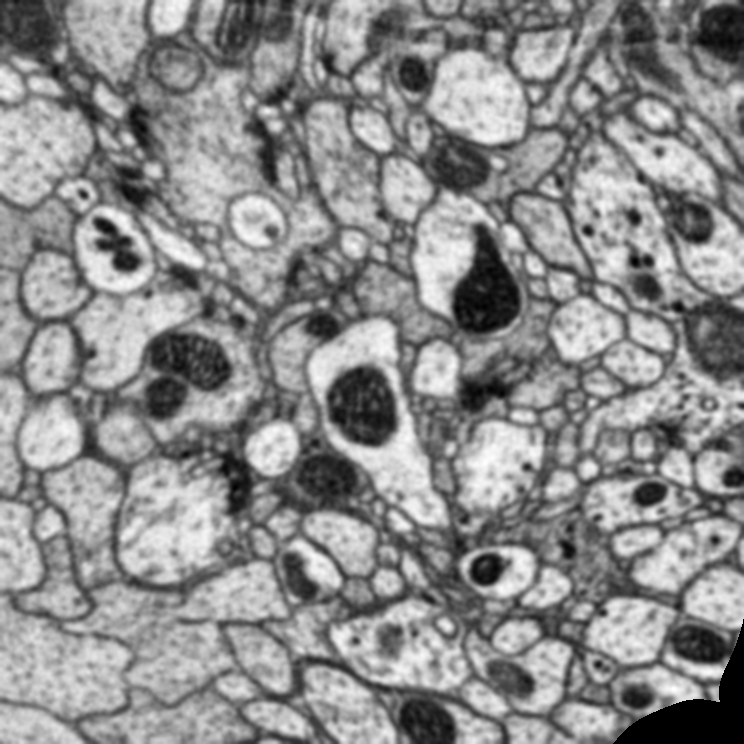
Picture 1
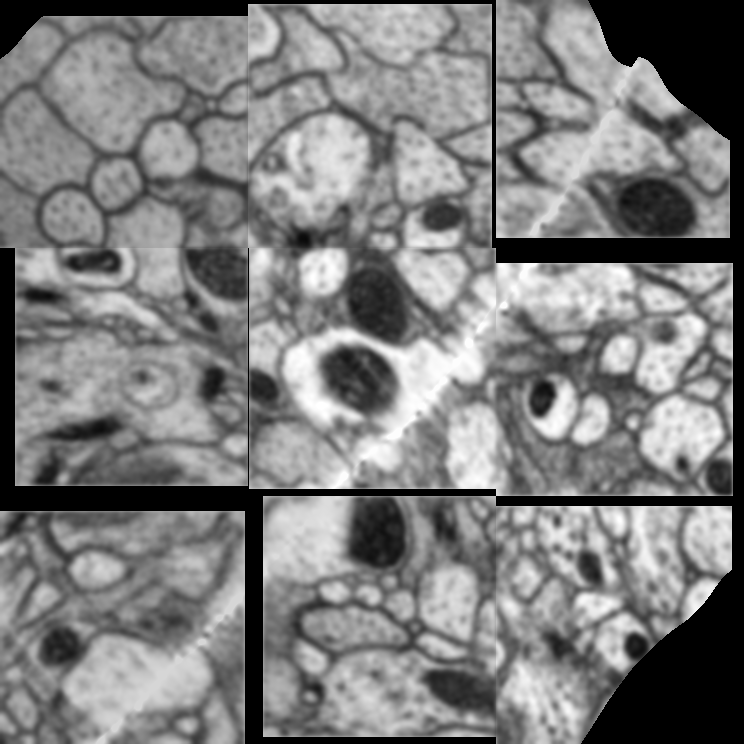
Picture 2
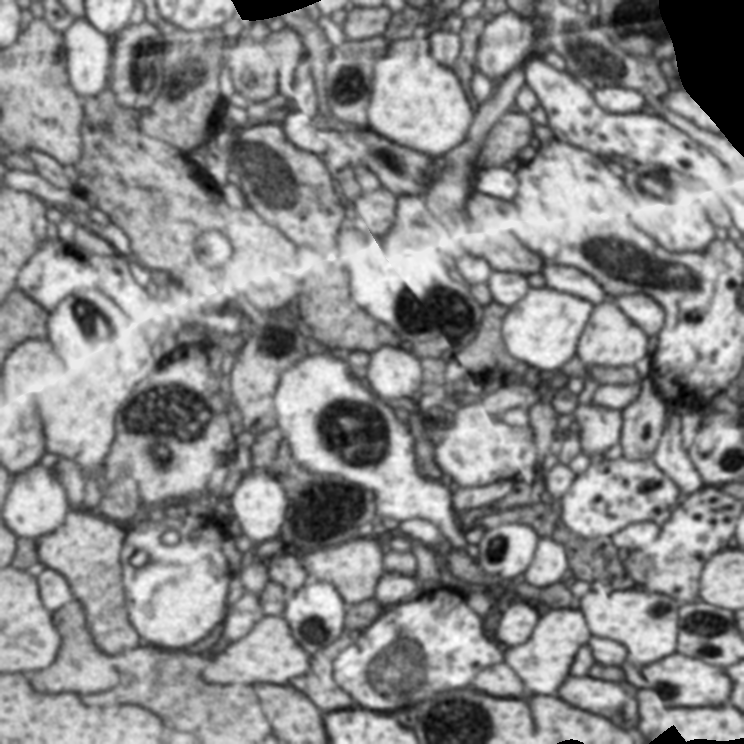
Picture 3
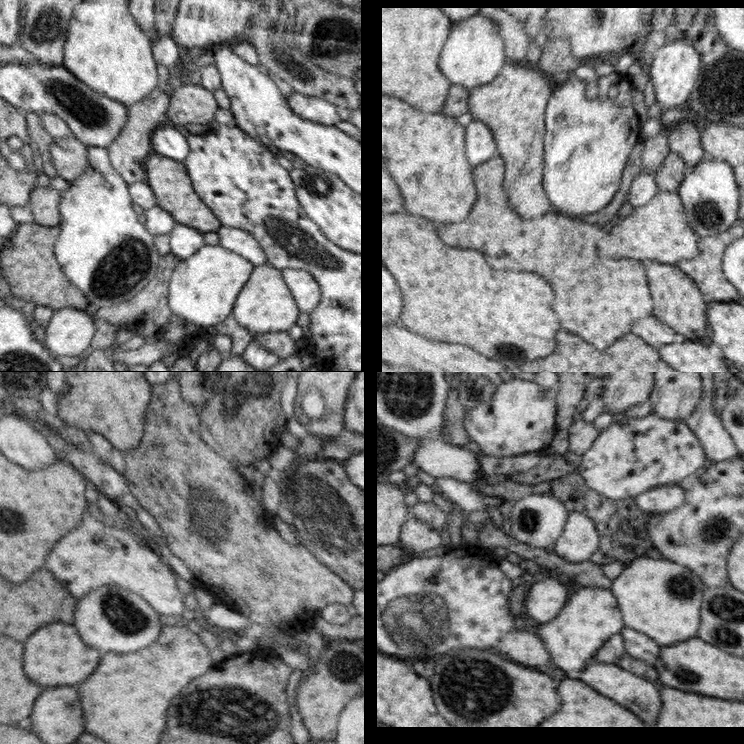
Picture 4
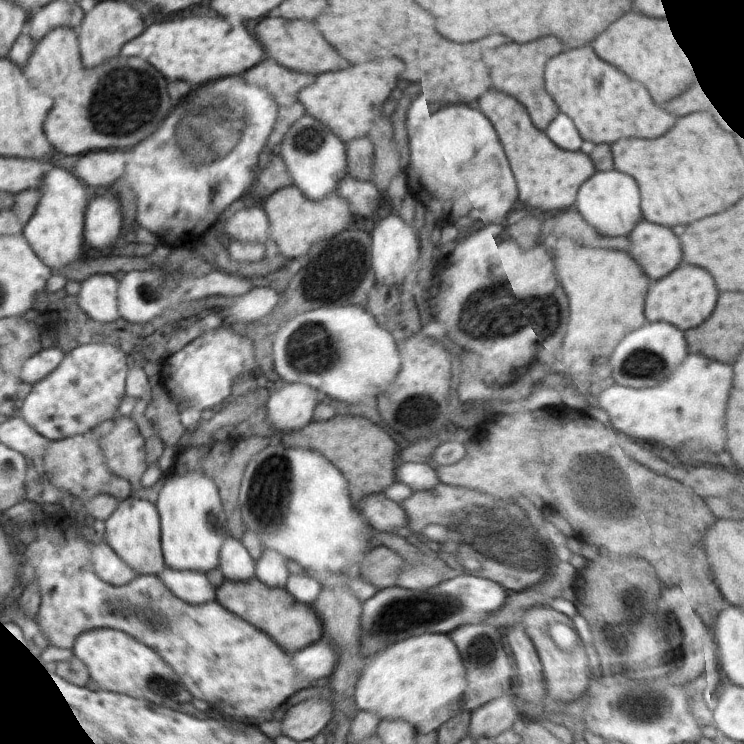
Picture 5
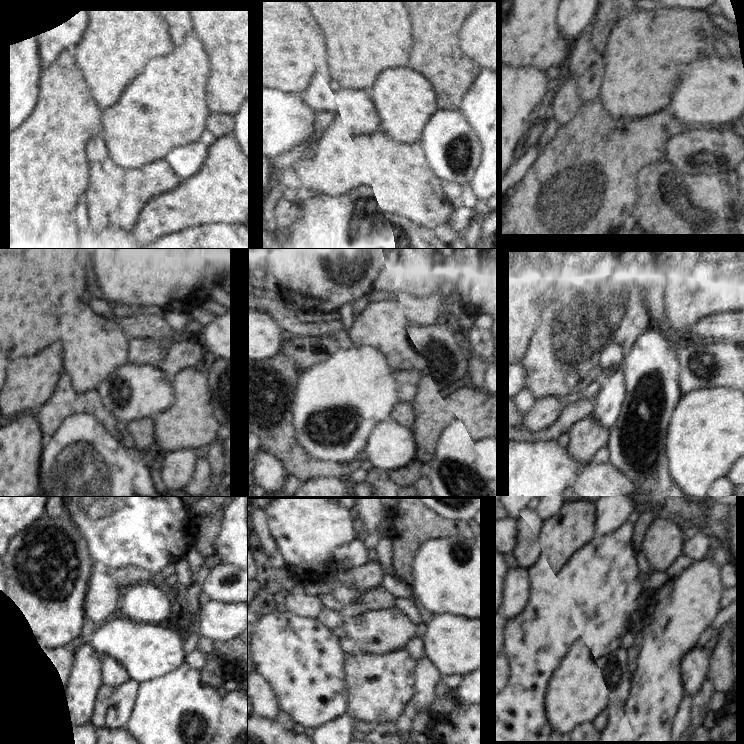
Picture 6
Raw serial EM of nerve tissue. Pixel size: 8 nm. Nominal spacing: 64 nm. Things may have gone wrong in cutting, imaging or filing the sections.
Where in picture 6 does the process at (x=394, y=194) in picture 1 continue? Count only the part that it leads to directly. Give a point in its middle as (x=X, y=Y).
(x=586, y=436)

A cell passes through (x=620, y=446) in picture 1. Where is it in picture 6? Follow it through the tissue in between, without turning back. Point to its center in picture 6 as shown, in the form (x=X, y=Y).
(x=378, y=631)

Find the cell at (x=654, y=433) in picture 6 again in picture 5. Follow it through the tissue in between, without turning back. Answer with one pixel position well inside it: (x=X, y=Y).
(x=389, y=616)

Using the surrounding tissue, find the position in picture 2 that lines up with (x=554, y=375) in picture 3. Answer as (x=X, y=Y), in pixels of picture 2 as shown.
(x=482, y=566)

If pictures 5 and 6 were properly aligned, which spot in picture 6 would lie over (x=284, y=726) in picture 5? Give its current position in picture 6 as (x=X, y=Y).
(x=659, y=563)

